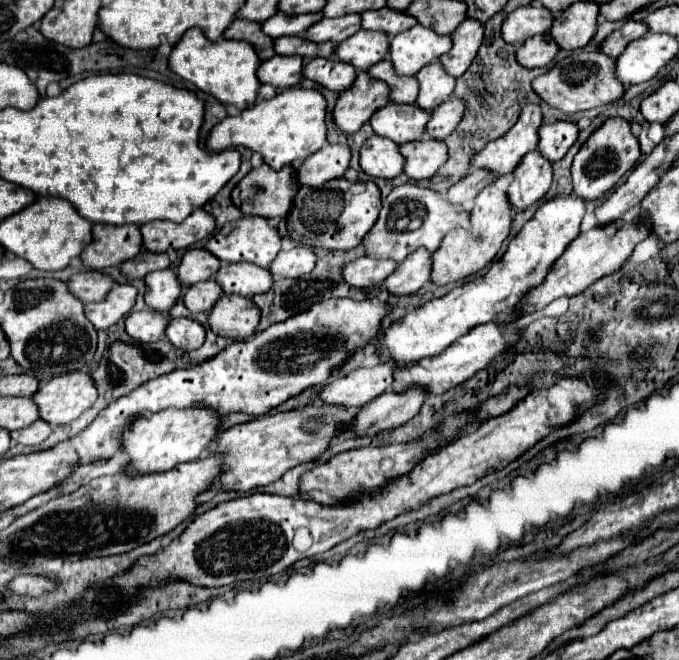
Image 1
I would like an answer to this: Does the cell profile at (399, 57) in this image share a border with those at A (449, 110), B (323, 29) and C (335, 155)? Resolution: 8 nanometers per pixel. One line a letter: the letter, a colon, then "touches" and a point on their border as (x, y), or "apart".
A: apart
B: apart
C: apart

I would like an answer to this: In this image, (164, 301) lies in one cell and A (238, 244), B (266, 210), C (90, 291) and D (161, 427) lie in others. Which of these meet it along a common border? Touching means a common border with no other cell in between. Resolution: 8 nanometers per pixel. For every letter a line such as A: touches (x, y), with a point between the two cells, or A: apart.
A: apart
B: apart
C: apart
D: apart

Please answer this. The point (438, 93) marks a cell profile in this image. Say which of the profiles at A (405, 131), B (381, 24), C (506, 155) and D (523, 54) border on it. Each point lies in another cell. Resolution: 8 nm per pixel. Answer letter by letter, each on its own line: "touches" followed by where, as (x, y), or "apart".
A: touches (421, 108)
B: apart
C: apart
D: apart

